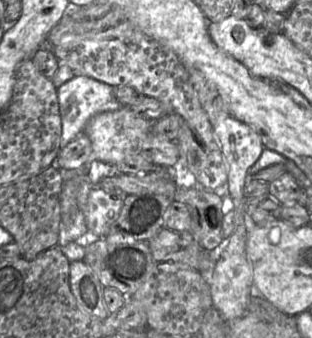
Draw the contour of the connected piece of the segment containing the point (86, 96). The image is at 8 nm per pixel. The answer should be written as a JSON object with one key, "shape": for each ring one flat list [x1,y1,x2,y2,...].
{"shape":[[75,75,56,89,62,130,60,149,83,133,93,116,123,107,115,97,114,87,91,77]]}

